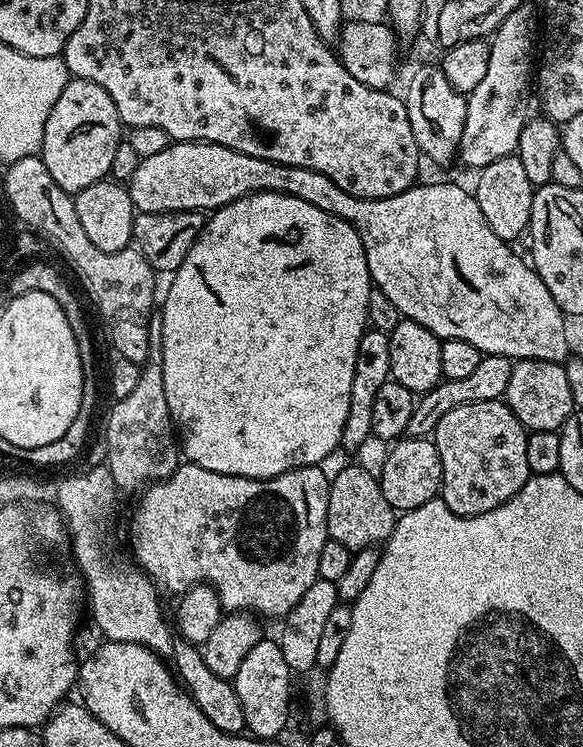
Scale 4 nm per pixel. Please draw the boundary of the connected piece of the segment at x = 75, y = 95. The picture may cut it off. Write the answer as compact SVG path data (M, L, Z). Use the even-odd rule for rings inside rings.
M72 78L66 90L58 94L58 102L54 102L50 118L46 118L46 130L38 155L46 170L50 170L50 178L54 178L62 190L75 194L109 175L114 150L118 150L120 143L122 125L114 98L110 98L110 94L92 80Z

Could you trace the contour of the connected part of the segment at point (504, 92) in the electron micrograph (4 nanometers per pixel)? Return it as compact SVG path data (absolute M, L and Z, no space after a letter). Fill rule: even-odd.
M531 3L518 6L518 10L510 10L506 18L496 27L490 37L490 66L486 66L486 74L474 90L467 93L466 99L466 126L462 126L462 142L458 153L459 163L466 167L479 170L490 166L490 162L498 162L498 158L513 155L519 146L519 135L522 134L526 123L526 115L520 109L524 100L524 91L534 76L534 56L532 60L532 47L538 44L538 12L531 8Z

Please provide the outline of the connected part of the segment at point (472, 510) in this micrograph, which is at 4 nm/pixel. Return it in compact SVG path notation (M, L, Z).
M503 399L490 402L470 402L466 406L454 406L450 414L446 414L438 422L434 433L434 443L442 458L442 484L440 496L444 504L454 514L459 516L477 516L486 514L498 506L502 506L529 478L528 463L526 462L526 442L528 432L522 422L508 408Z

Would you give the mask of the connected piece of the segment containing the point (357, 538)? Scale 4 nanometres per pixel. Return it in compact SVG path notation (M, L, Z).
M352 464L341 470L337 476L331 477L328 485L328 509L326 522L329 537L342 546L353 550L383 545L390 538L398 519L395 508L386 502L386 494L382 494L380 481L364 468Z

